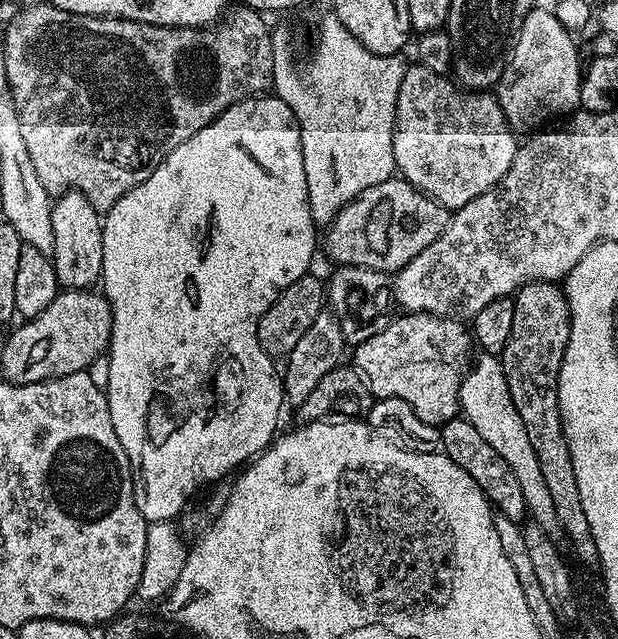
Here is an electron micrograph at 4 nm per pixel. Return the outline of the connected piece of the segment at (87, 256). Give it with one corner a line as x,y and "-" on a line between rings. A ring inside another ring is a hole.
66,191
54,202
51,213
53,242
53,268
62,288
83,291
92,288
100,280
103,269
103,215
87,201
79,191

